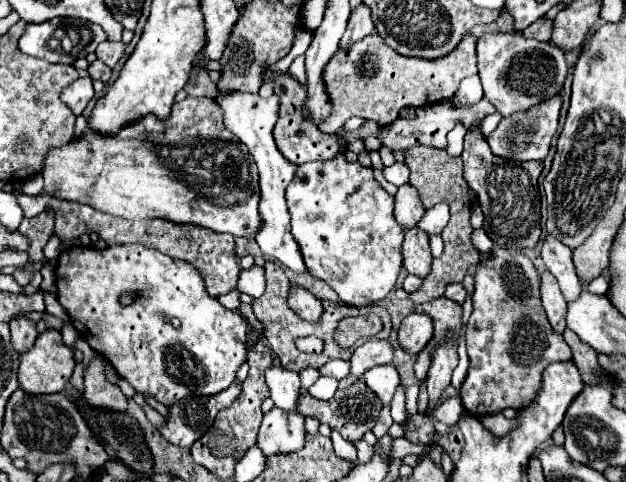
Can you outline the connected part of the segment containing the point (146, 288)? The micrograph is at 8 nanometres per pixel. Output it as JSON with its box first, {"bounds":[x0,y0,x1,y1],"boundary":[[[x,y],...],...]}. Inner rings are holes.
{"bounds":[54,244,248,406],"boundary":[[[120,244],[104,250],[70,246],[60,252],[54,274],[58,302],[68,312],[74,328],[142,396],[152,396],[164,406],[172,406],[188,396],[214,396],[234,382],[236,372],[246,362],[248,322],[240,312],[228,310],[212,298],[198,268],[186,260],[166,256],[142,244]],[[128,292],[136,292],[136,296],[132,304],[124,306],[118,298]],[[170,318],[180,320],[178,330],[170,324]]]}

